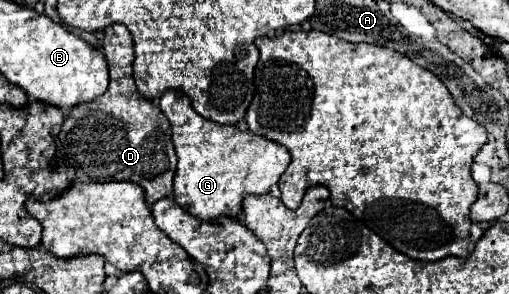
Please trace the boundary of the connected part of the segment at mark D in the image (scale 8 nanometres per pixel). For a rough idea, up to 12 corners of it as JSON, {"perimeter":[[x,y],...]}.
{"perimeter":[[125,24],[103,30],[107,92],[59,140],[79,182],[173,196],[171,124],[133,80]]}

